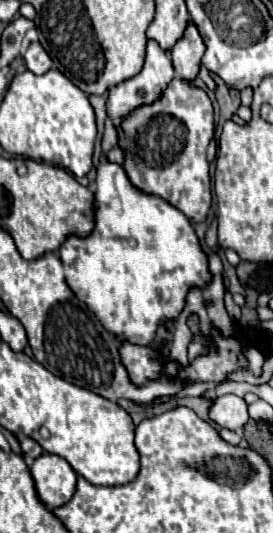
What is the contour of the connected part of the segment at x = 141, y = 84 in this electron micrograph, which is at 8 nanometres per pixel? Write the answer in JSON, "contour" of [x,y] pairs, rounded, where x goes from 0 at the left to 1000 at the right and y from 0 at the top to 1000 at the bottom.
{"contour":[[[542,73],[535,118],[527,118],[520,133],[505,141],[491,141],[484,148],[469,148],[396,171],[396,223],[388,223],[388,246],[374,257],[374,287],[396,287],[425,272],[425,261],[432,261],[425,238],[440,231],[440,220],[476,212],[484,205],[527,197],[527,193],[571,189],[593,178],[593,171],[608,167],[608,159],[630,152],[630,144],[637,144],[637,126],[630,126],[630,111],[623,111],[615,96],[601,96],[564,73]]]}

